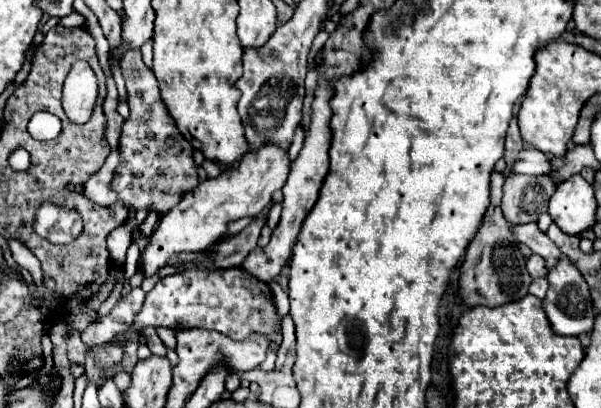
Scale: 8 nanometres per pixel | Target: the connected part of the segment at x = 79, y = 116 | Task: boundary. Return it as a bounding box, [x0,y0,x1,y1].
[62,61,98,123]

